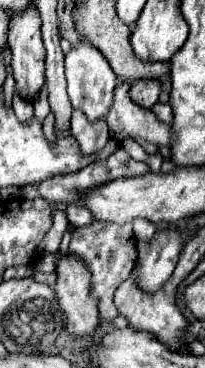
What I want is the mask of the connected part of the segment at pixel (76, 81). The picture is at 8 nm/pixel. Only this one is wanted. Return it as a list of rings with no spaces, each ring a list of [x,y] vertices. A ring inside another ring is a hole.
[[[86,40],[72,46],[72,50],[66,54],[66,80],[68,80],[68,96],[70,96],[72,108],[82,110],[90,122],[106,120],[108,110],[112,108],[112,100],[114,100],[116,74],[112,72],[102,52],[96,50]]]

